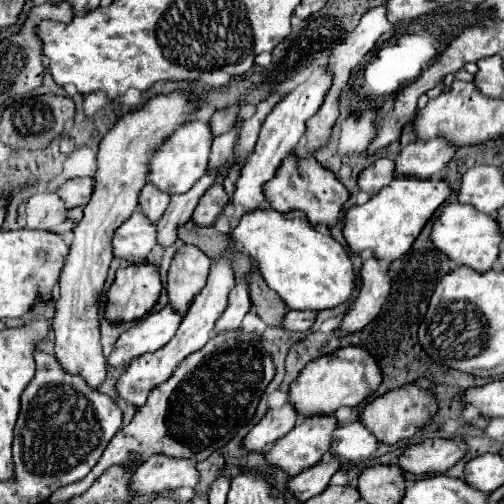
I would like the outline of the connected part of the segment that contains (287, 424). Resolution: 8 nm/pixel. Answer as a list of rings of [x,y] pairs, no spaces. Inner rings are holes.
[[[288,401],[278,409],[270,409],[264,415],[264,419],[244,437],[242,443],[248,451],[268,449],[274,441],[278,441],[288,431],[292,431],[296,423],[298,423],[298,413],[296,413],[294,405]]]

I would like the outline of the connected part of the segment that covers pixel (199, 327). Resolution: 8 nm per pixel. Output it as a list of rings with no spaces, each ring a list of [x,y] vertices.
[[[228,255],[220,257],[220,261],[214,261],[212,267],[210,267],[210,275],[208,275],[208,283],[206,287],[194,297],[188,313],[184,315],[176,335],[162,347],[158,349],[156,353],[146,353],[144,357],[136,357],[136,361],[130,363],[130,367],[126,369],[126,373],[120,377],[118,381],[118,393],[134,403],[136,407],[142,407],[148,399],[148,393],[164,383],[172,373],[174,369],[180,365],[180,361],[184,357],[188,357],[190,353],[194,353],[196,349],[202,349],[204,343],[208,343],[208,339],[212,337],[212,329],[214,329],[214,321],[224,313],[226,309],[226,303],[228,303],[228,293],[230,289],[236,285],[236,279],[234,279],[234,273],[232,273],[232,259]]]

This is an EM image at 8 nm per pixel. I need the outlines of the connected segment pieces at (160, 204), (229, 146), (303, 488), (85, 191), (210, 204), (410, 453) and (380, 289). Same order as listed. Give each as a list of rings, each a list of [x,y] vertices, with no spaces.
[[[144,185],[142,193],[140,193],[140,207],[148,215],[150,221],[156,223],[162,217],[168,203],[170,203],[170,193],[160,193],[160,189],[156,189],[156,185]]]
[[[236,125],[224,133],[224,135],[218,135],[214,137],[214,143],[212,143],[212,153],[210,153],[210,167],[218,167],[222,163],[226,163],[230,157],[232,157],[232,149],[234,149],[234,143],[236,143]]]
[[[332,455],[328,461],[316,463],[314,467],[310,467],[310,469],[302,471],[300,475],[292,477],[290,483],[288,483],[288,489],[296,495],[296,499],[308,501],[310,497],[322,493],[322,491],[328,487],[332,475],[334,475],[340,467],[342,467],[340,459],[338,459],[336,455]]]
[[[76,177],[76,179],[68,179],[66,183],[62,183],[58,187],[58,195],[66,201],[66,207],[84,207],[90,201],[94,189],[94,177]]]
[[[212,185],[212,189],[208,189],[208,193],[204,193],[204,197],[200,199],[200,203],[194,209],[192,221],[200,227],[212,225],[216,215],[224,209],[224,205],[228,203],[228,193],[224,191],[224,185]]]
[[[430,437],[422,443],[406,447],[400,457],[400,469],[414,475],[446,473],[468,453],[468,445],[462,437]]]
[[[368,257],[364,261],[360,277],[362,277],[360,295],[350,305],[342,325],[338,329],[340,335],[356,333],[364,325],[368,325],[376,317],[376,313],[380,313],[380,309],[392,289],[392,277],[388,273],[388,263],[378,261],[376,257]]]

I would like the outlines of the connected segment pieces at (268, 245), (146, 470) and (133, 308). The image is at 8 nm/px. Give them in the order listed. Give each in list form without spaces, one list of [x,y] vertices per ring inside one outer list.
[[[258,209],[256,213],[246,213],[230,235],[234,241],[242,243],[244,251],[248,251],[252,259],[258,261],[264,281],[268,283],[270,289],[274,289],[282,297],[288,309],[298,309],[298,311],[332,309],[340,303],[346,303],[350,295],[356,291],[356,275],[348,251],[332,235],[318,233],[308,223],[306,215],[300,211],[278,213],[274,209]]]
[[[154,455],[138,467],[136,475],[132,477],[130,493],[132,497],[138,497],[144,493],[160,493],[164,489],[178,489],[184,485],[194,489],[198,479],[200,473],[194,461]]]
[[[140,263],[120,267],[106,295],[106,317],[110,321],[142,319],[158,301],[160,291],[162,281],[156,265]]]

